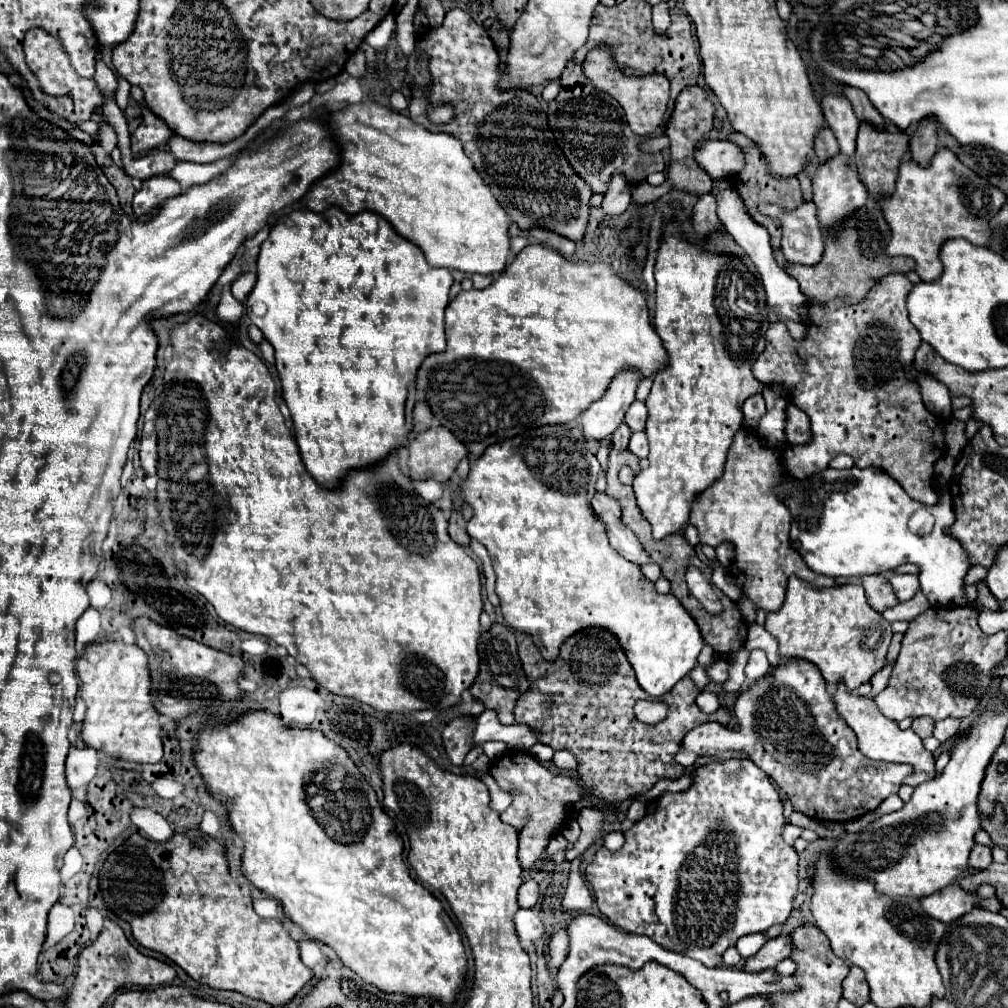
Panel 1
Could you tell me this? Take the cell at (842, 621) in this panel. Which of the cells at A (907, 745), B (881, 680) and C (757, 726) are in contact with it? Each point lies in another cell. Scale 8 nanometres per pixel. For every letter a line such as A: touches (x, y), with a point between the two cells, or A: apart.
A: touches (846, 688)
B: touches (878, 672)
C: touches (810, 663)

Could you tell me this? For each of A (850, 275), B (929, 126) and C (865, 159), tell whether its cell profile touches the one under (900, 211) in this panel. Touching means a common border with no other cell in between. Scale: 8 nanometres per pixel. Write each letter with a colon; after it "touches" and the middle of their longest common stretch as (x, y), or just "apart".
A: touches (890, 238)
B: touches (920, 164)
C: touches (895, 181)

